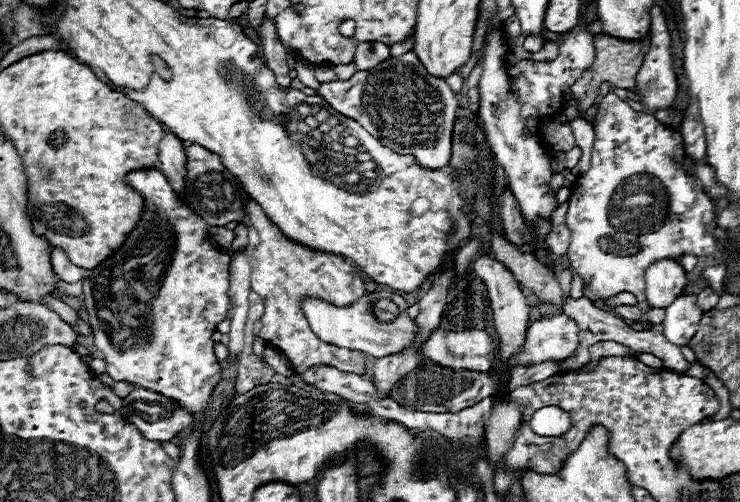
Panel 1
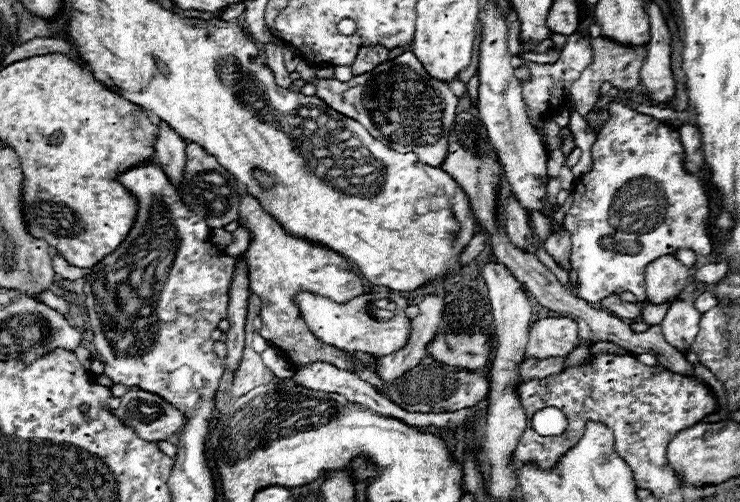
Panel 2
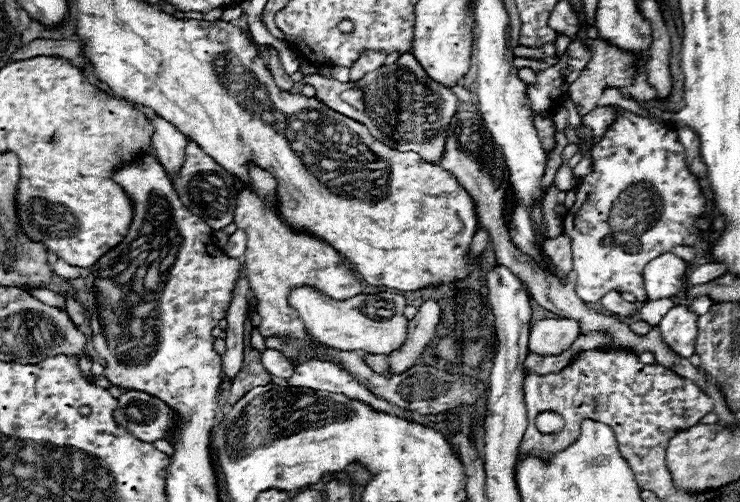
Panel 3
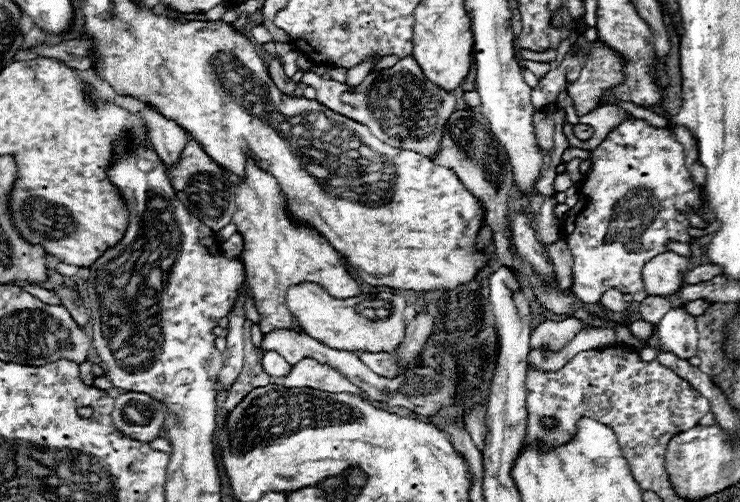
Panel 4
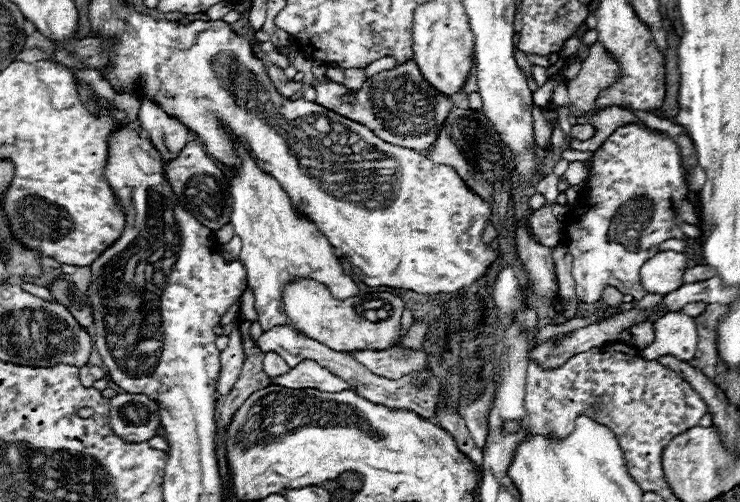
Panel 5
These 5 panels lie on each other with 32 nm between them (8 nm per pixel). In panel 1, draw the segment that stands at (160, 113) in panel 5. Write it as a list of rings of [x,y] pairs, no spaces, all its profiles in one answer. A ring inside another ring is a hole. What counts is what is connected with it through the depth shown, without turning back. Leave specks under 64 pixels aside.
[[[164,130],[164,138],[158,144],[158,166],[164,172],[166,180],[182,198],[184,180],[186,180],[186,154],[182,140],[174,132]]]

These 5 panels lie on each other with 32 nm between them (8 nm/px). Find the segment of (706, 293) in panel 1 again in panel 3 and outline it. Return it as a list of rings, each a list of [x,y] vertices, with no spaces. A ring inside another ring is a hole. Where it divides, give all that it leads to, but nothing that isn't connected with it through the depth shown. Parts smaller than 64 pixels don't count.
[[[700,296],[700,298],[696,298],[696,300],[692,300],[690,302],[690,310],[694,312],[694,314],[704,314],[704,312],[708,312],[708,308],[712,306],[714,302],[712,300],[708,300],[708,296]]]

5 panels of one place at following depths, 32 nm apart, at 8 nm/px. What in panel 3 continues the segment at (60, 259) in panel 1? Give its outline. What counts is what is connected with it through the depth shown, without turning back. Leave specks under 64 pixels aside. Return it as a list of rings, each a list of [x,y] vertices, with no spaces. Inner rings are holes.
[[[58,260],[58,262],[54,264],[54,272],[56,272],[58,276],[62,276],[62,278],[78,278],[78,276],[80,276],[80,268],[78,268],[78,266],[70,266],[70,264],[62,262],[62,260]]]

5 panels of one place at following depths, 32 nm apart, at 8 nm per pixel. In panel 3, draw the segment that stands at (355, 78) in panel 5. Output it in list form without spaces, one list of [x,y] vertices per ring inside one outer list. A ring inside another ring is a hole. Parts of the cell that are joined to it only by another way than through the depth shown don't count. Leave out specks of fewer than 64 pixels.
[[[366,52],[352,68],[350,68],[350,82],[358,82],[360,78],[364,78],[368,72],[376,70],[382,62],[384,62],[386,54],[382,52]]]

